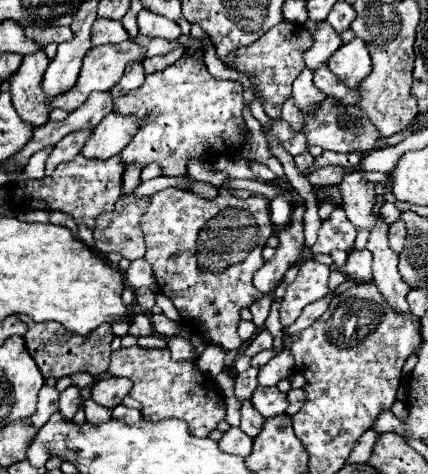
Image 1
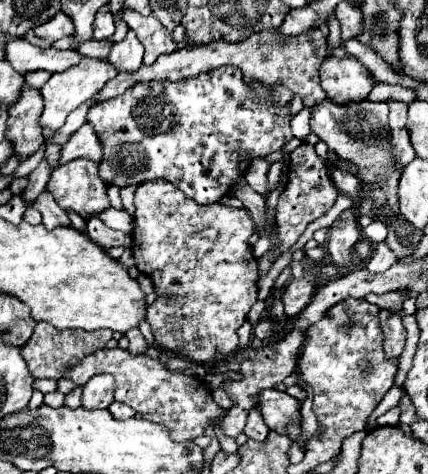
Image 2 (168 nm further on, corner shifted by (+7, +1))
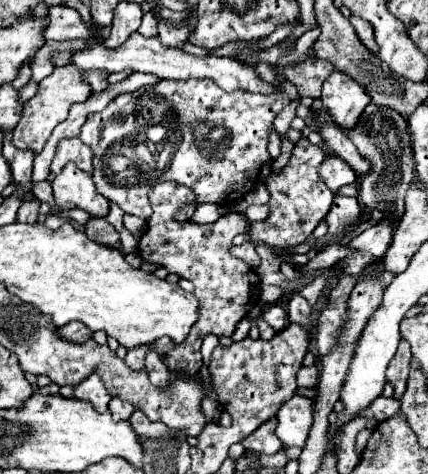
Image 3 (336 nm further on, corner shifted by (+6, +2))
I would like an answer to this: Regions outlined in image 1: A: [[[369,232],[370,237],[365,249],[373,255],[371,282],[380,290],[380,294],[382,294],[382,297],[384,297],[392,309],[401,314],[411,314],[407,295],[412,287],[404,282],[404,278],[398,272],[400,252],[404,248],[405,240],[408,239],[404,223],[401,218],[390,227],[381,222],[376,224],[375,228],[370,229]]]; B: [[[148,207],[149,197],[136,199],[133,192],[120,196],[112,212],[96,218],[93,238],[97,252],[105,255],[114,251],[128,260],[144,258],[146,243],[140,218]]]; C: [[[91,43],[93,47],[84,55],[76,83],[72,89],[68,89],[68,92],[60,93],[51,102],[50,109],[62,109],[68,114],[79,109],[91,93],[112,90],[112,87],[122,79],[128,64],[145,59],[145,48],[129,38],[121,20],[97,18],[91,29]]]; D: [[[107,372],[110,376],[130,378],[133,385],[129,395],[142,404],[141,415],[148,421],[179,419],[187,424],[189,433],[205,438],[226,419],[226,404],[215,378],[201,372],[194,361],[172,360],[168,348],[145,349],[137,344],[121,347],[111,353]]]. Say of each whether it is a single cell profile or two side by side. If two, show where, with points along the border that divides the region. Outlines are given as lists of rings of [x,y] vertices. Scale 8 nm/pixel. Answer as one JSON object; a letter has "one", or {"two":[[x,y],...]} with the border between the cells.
{"A":{"two":[[389,227],[387,230],[387,244],[398,256]]},"B":"one","C":{"two":[[129,38],[119,42],[93,46]]},"D":"one"}

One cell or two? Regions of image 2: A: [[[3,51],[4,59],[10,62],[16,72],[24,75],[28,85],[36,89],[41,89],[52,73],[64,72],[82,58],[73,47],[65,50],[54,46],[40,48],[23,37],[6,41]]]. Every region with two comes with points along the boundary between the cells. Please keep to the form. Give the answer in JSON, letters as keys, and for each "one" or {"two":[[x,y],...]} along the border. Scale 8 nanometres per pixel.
{"A":{"two":[[51,73],[46,69],[35,69],[28,71],[24,75]]}}

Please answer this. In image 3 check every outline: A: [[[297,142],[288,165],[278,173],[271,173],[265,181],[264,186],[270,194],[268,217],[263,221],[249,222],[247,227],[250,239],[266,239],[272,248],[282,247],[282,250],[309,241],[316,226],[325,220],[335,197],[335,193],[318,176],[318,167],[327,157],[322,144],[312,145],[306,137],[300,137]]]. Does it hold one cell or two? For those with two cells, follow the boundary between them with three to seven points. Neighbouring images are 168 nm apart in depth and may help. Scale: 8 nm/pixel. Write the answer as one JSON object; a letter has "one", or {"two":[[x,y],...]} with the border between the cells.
{"A":"one"}

